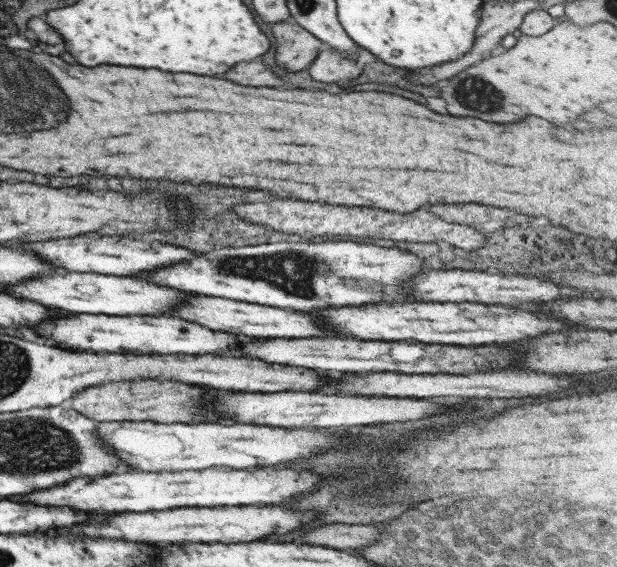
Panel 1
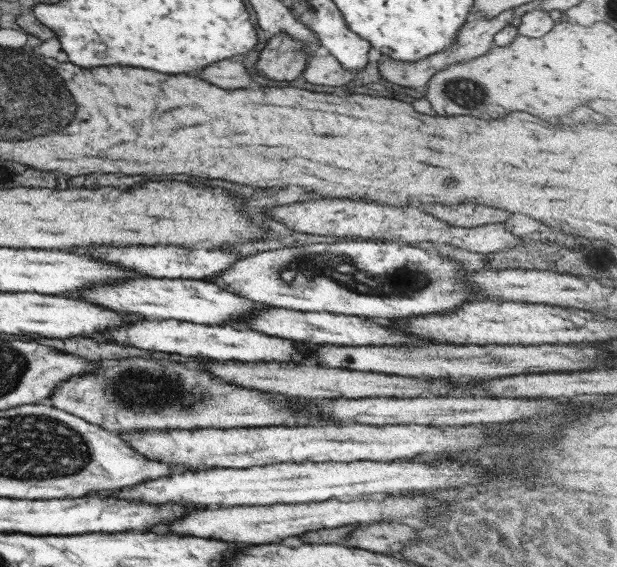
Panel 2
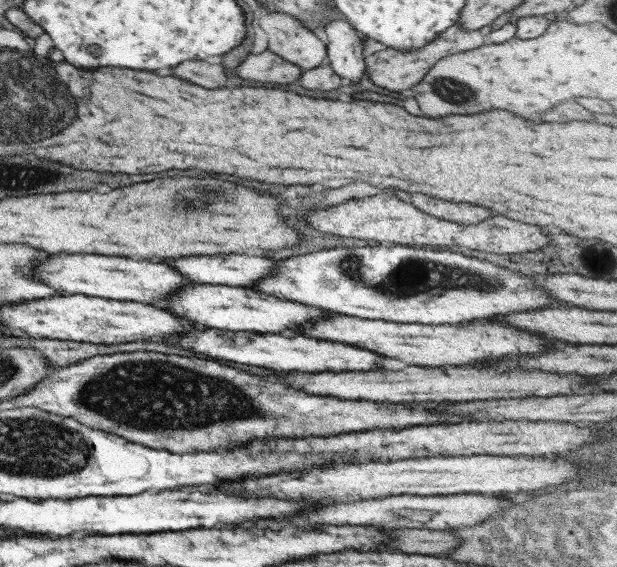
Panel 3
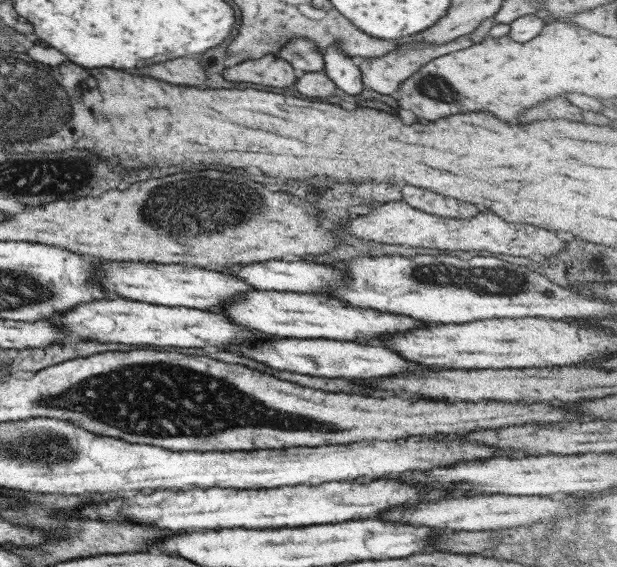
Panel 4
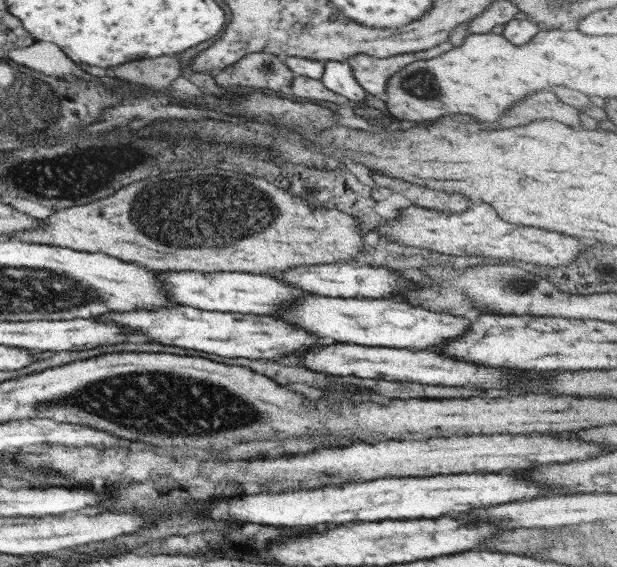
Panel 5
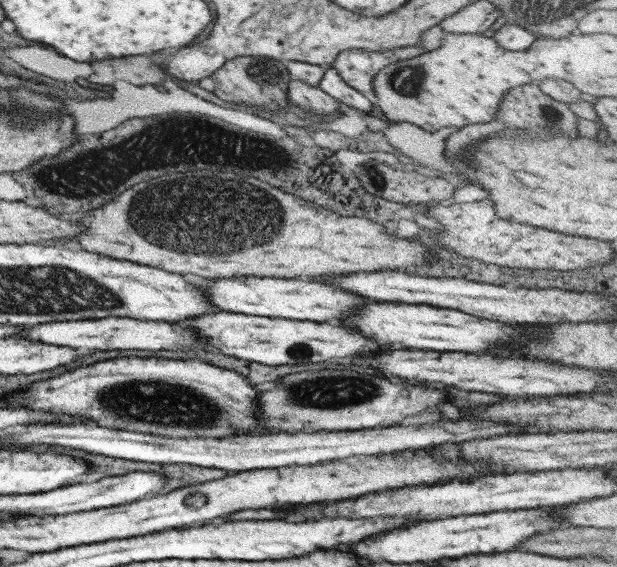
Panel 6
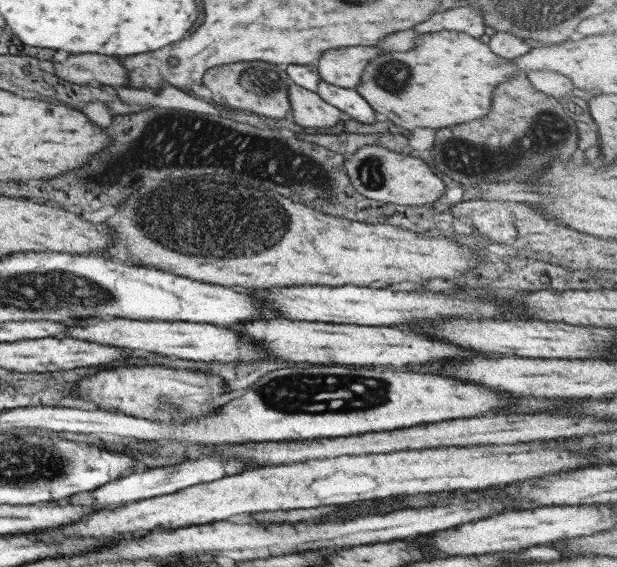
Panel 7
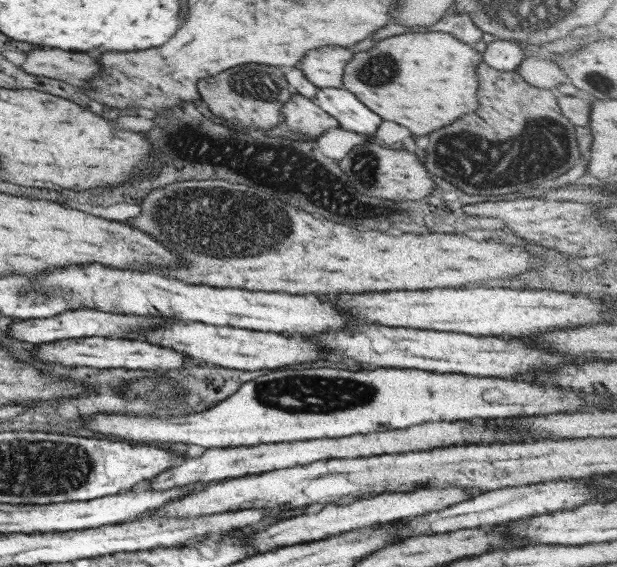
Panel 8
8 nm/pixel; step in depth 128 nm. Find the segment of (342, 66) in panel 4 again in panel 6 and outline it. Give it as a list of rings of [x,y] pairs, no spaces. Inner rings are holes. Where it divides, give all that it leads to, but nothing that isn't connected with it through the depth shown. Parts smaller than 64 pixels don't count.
[[[332,66],[326,69],[318,87],[341,103],[358,110],[366,112],[372,108],[371,100],[368,100],[359,90],[348,86],[348,83],[338,74],[338,70]]]

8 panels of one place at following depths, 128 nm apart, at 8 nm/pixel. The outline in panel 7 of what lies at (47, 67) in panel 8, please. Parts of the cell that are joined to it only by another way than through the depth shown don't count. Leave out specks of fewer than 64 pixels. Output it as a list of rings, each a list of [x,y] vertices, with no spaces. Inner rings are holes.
[[[78,54],[68,56],[66,62],[54,62],[56,75],[61,79],[79,85],[90,80],[120,86],[128,82],[128,72],[118,58],[102,54]]]

